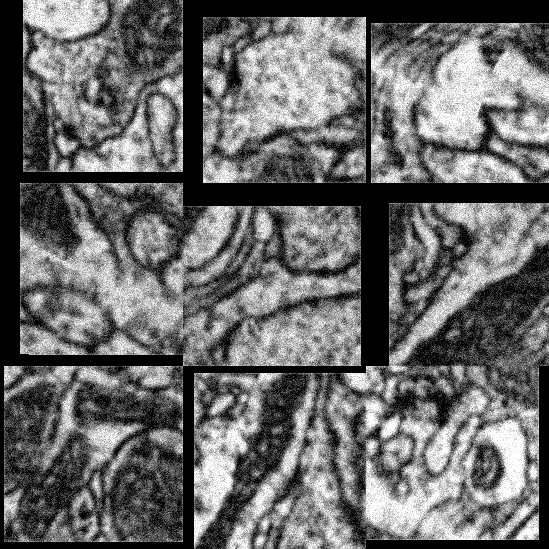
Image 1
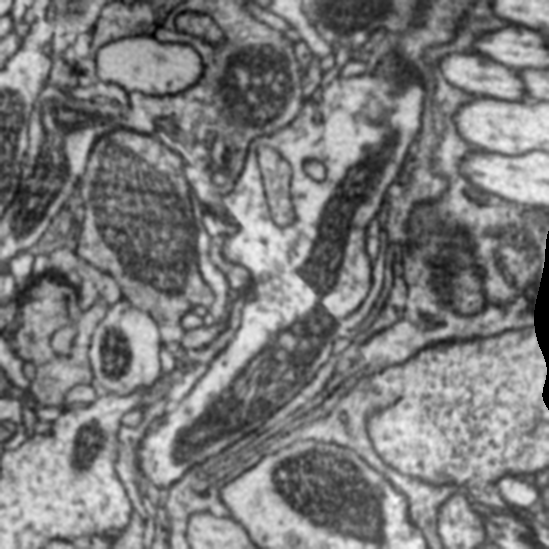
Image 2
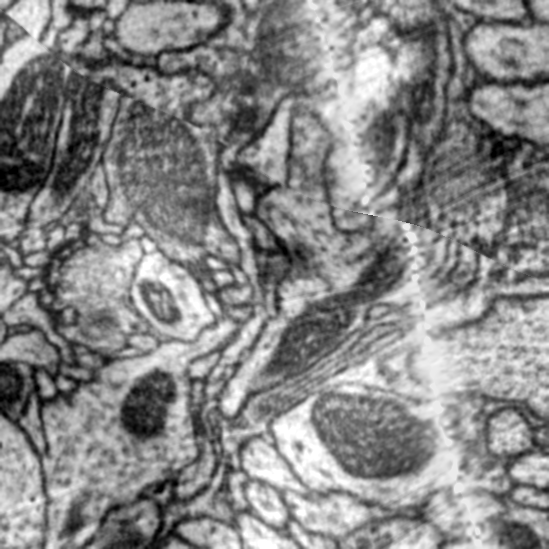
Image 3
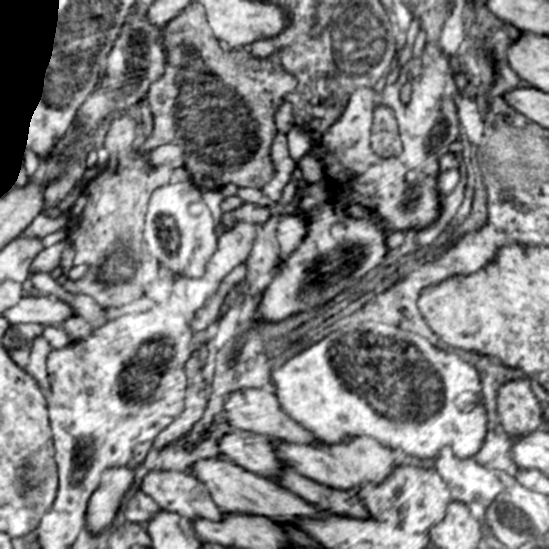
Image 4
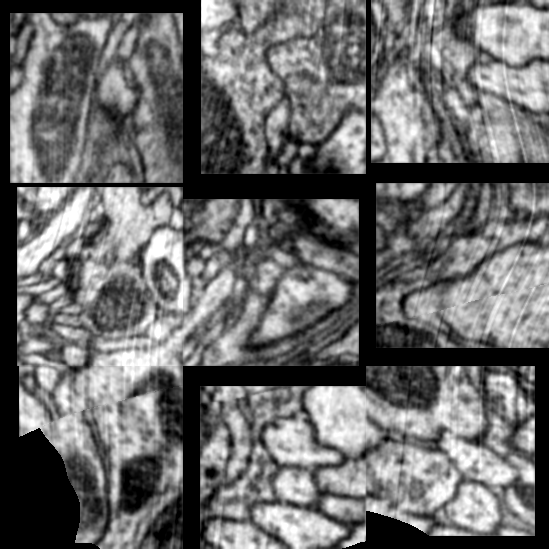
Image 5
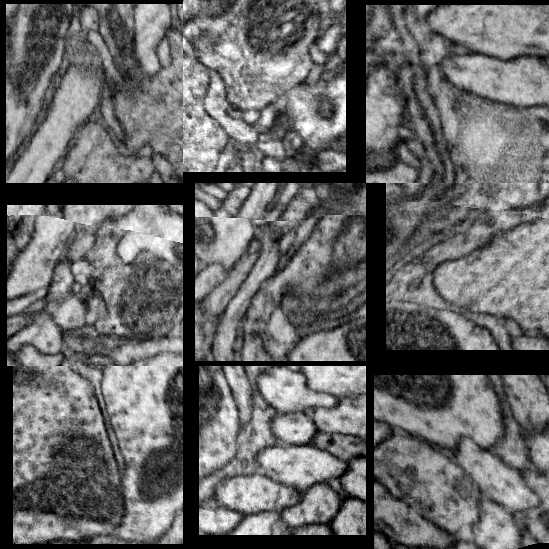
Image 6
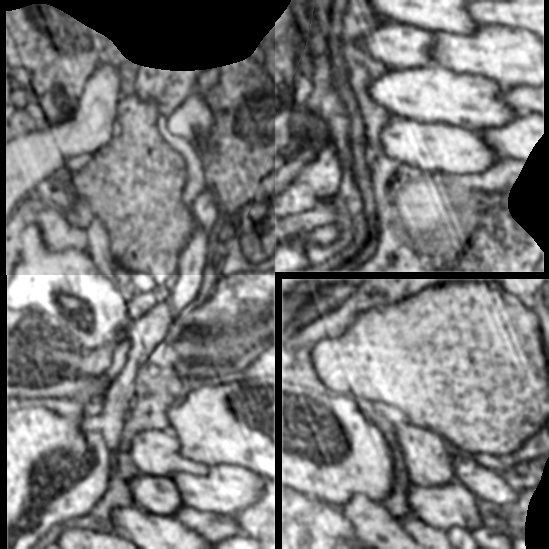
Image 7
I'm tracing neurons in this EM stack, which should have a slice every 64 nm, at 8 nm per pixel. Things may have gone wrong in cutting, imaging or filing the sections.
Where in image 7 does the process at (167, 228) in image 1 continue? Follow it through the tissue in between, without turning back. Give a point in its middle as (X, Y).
(464, 358)

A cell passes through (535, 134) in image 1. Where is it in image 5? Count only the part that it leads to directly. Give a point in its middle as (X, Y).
(364, 477)

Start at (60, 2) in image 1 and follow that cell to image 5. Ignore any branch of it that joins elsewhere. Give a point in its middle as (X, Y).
(209, 2)

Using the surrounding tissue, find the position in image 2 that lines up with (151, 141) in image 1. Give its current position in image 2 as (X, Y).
(263, 197)

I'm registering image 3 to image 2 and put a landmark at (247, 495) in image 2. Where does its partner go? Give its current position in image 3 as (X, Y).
(298, 433)

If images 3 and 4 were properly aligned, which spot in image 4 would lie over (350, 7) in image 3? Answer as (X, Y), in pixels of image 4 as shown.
(410, 23)

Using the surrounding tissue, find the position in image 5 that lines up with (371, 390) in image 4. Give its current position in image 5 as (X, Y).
(377, 380)

